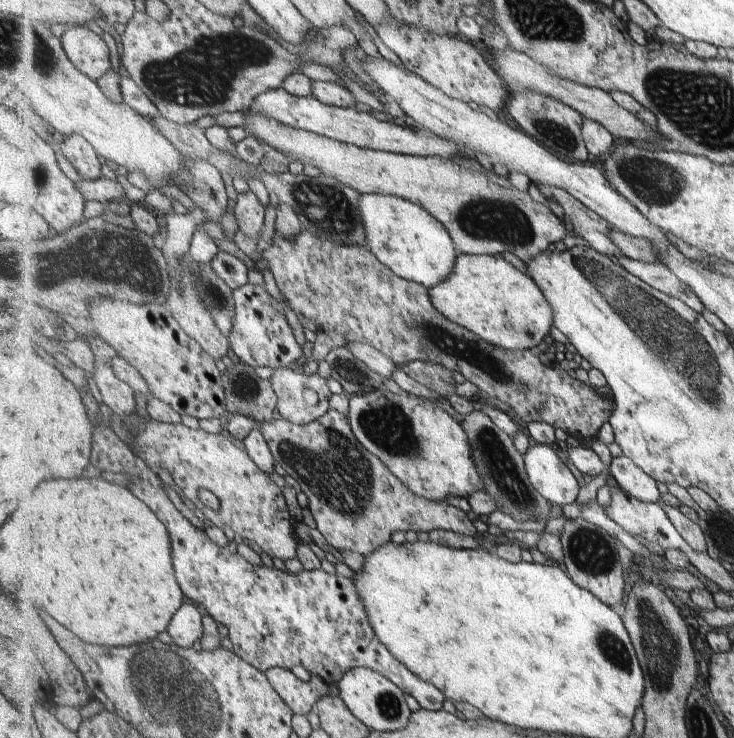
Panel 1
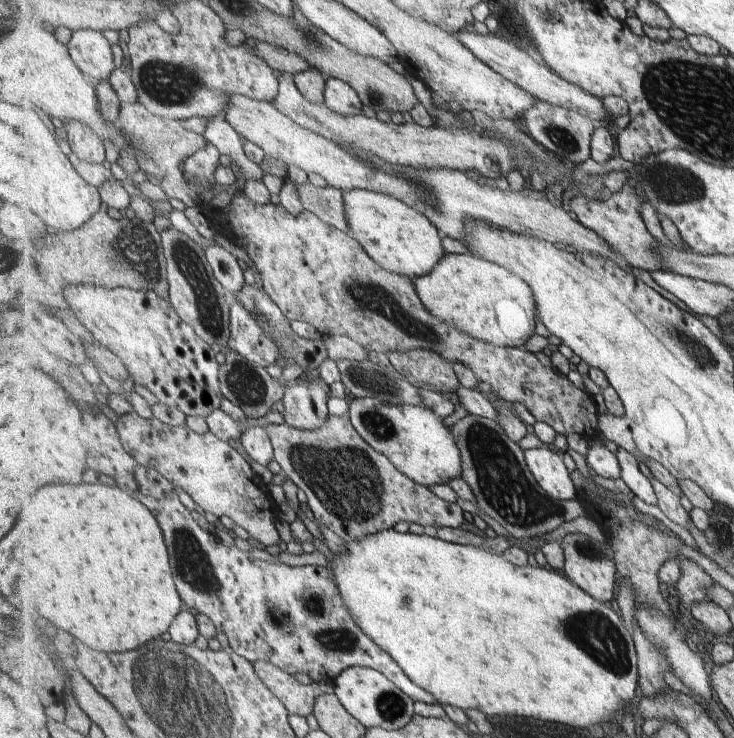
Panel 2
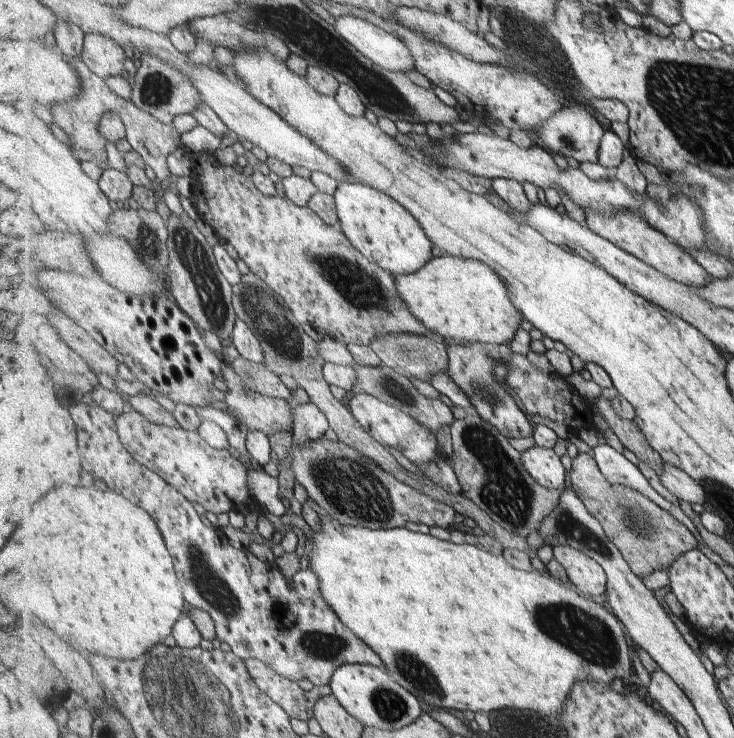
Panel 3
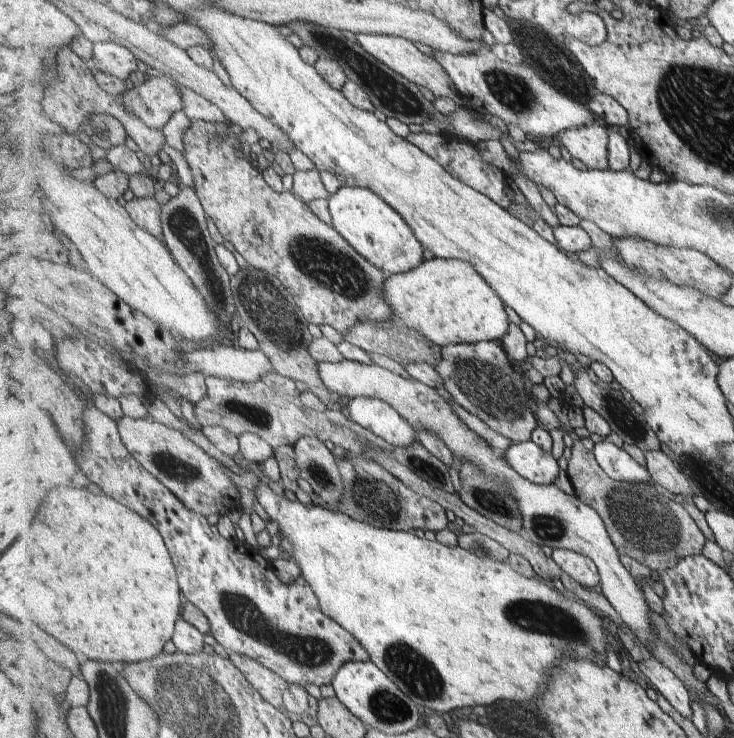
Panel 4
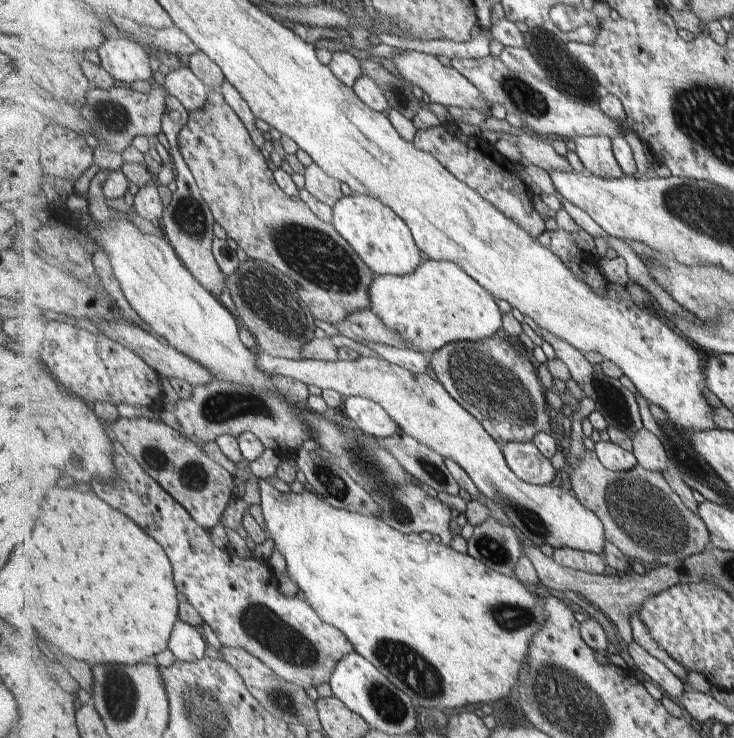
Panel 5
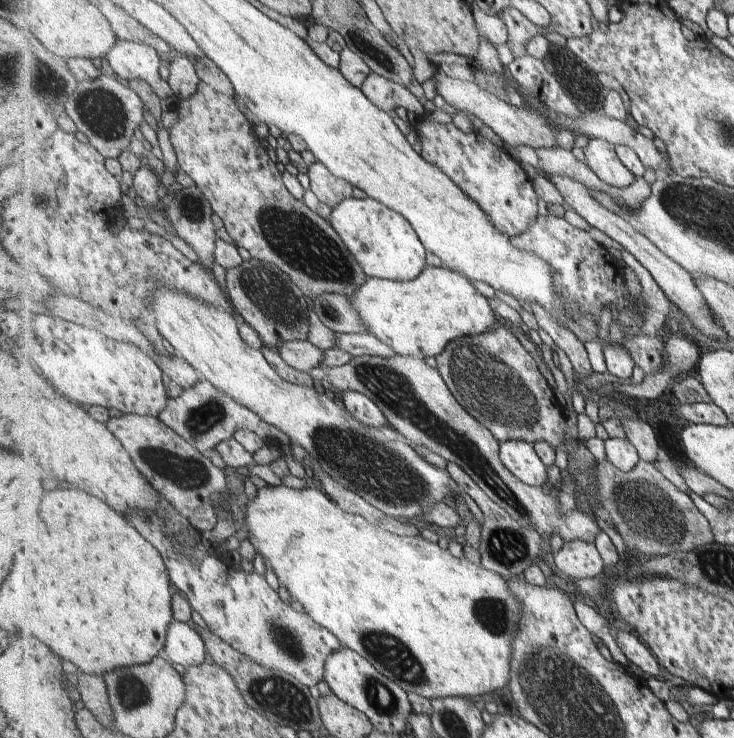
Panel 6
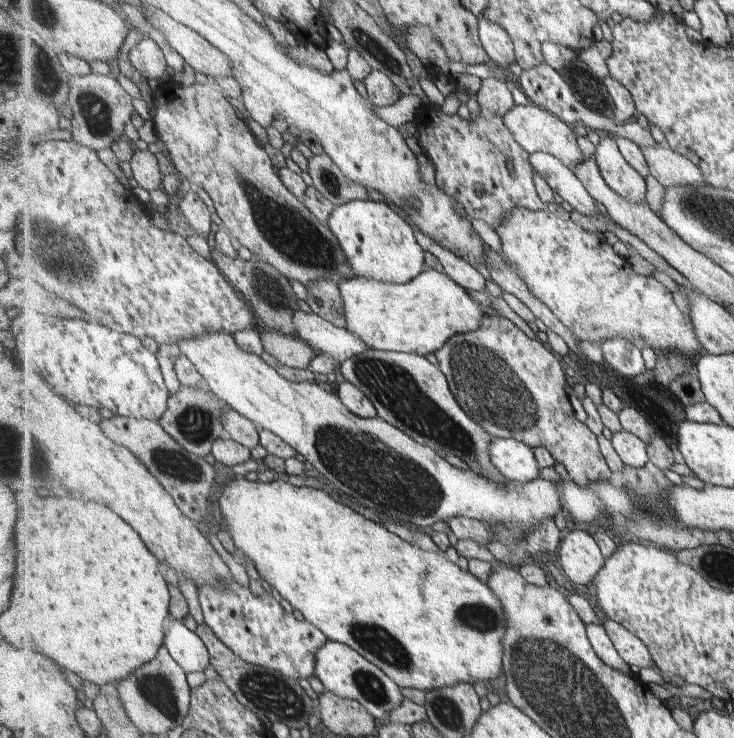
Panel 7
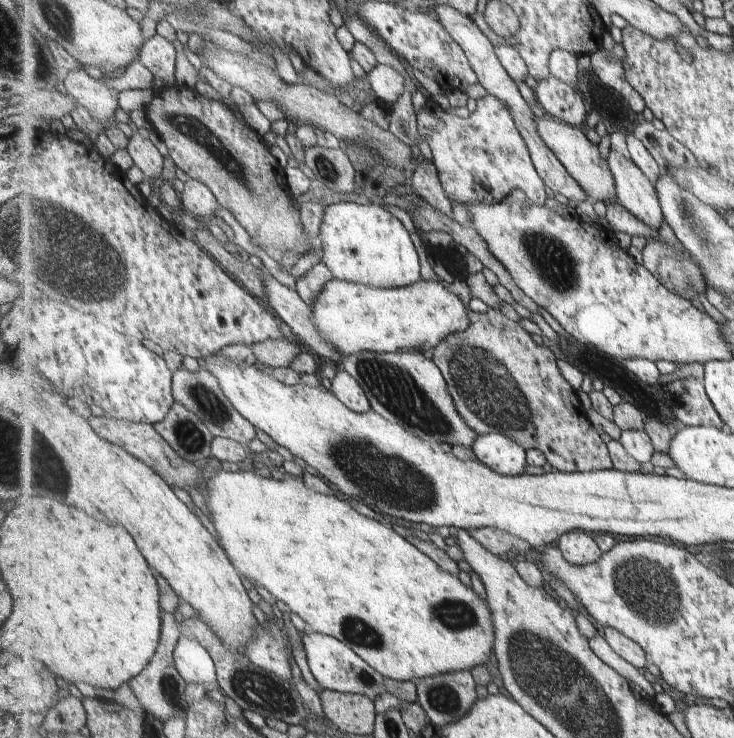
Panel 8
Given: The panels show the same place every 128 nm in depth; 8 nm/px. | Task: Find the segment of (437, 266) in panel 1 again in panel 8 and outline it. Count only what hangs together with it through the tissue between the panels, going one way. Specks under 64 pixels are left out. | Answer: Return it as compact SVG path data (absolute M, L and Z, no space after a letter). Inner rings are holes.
M338 202L325 208L320 260L335 279L373 288L403 288L421 280L421 258L403 222L378 204Z

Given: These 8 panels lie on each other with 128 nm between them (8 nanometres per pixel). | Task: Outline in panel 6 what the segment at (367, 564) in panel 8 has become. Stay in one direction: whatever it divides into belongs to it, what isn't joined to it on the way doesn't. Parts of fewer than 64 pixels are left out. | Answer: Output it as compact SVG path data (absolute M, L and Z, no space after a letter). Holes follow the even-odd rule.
M267 485L257 490L252 500L246 501L245 513L242 515L245 522L248 540L254 550L262 555L266 568L273 570L278 578L280 586L285 586L292 596L292 600L299 602L304 607L305 612L317 621L317 624L324 626L335 636L339 637L341 644L361 653L377 670L396 682L409 694L415 692L419 696L425 696L429 700L433 698L443 698L443 696L483 696L491 694L503 686L509 685L511 680L511 668L513 658L513 638L516 636L516 628L521 620L523 604L515 594L511 592L507 579L496 572L491 572L482 565L469 560L469 558L457 558L449 550L441 548L439 544L429 542L421 535L397 536L385 527L376 522L367 520L364 516L349 514L331 499L325 492L317 488L293 489L289 486Z

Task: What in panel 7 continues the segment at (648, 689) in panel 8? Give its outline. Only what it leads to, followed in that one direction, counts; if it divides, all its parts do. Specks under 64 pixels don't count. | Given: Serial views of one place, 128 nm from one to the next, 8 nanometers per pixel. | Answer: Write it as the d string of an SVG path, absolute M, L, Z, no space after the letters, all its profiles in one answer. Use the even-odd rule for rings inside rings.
M587 624L586 627L589 640L593 648L595 648L595 652L597 652L599 658L601 658L607 666L611 666L613 670L619 670L619 672L623 672L623 674L629 674L629 676L637 675L637 670L629 666L629 664L621 658L621 654L619 654L619 651L615 648L604 625Z

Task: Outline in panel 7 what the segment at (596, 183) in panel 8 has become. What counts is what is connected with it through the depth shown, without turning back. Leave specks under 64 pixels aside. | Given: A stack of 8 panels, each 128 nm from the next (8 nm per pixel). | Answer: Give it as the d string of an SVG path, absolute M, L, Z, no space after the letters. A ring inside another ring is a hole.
M533 102L526 105L515 106L513 110L509 110L503 116L507 128L513 132L515 140L529 152L533 153L550 153L556 156L563 164L566 164L572 171L577 170L579 164L587 162L585 154L581 152L579 137L573 131L574 126L567 124L558 116L554 116L552 112L545 110L542 106L538 106Z

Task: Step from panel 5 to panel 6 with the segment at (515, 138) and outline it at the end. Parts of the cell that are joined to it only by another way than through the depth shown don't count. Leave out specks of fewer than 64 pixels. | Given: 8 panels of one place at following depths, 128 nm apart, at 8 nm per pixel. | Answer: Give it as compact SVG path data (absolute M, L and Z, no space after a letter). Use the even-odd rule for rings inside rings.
M543 148L543 150L534 150L538 156L538 170L544 176L547 174L561 174L569 176L575 181L585 184L593 192L607 192L615 198L615 202L637 210L648 196L651 196L652 185L643 178L637 177L637 182L627 188L619 188L607 184L593 172L593 169L587 162L579 160L572 149L562 148Z

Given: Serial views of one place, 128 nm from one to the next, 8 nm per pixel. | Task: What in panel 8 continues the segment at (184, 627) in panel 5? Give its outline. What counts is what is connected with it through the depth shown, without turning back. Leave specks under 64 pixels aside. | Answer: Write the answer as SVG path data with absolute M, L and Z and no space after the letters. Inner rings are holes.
M183 633L174 650L175 668L187 684L201 683L211 687L218 682L216 664L205 646Z

